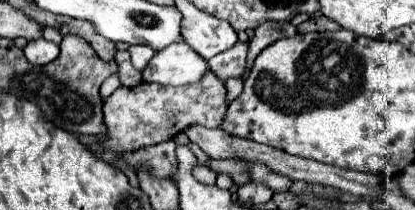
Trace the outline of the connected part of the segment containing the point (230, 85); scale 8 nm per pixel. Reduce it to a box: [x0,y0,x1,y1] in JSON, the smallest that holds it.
[225,77,243,104]

